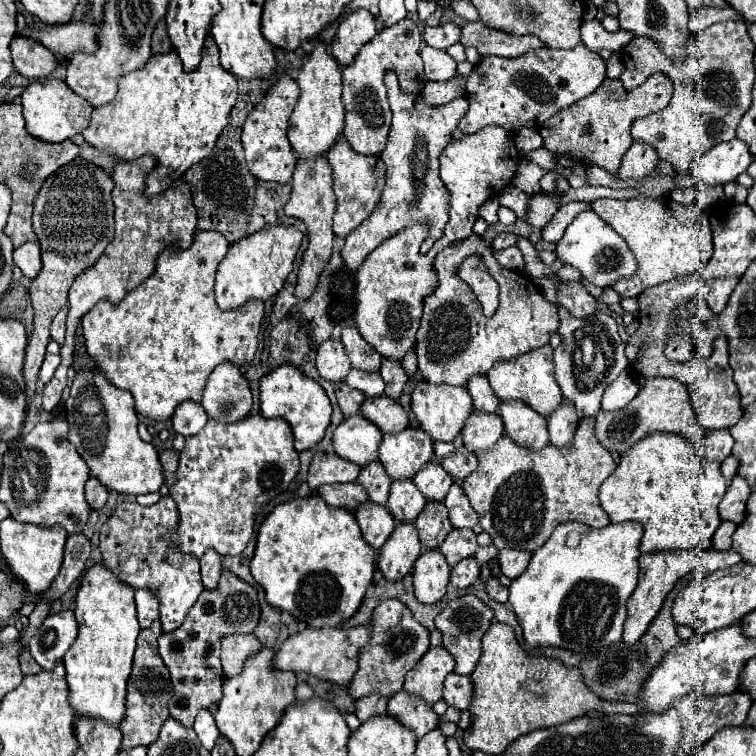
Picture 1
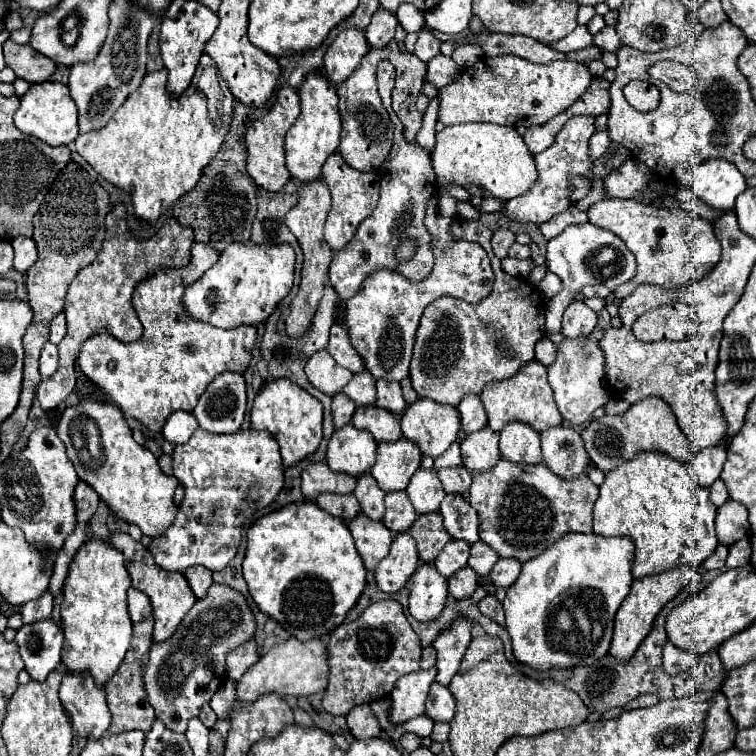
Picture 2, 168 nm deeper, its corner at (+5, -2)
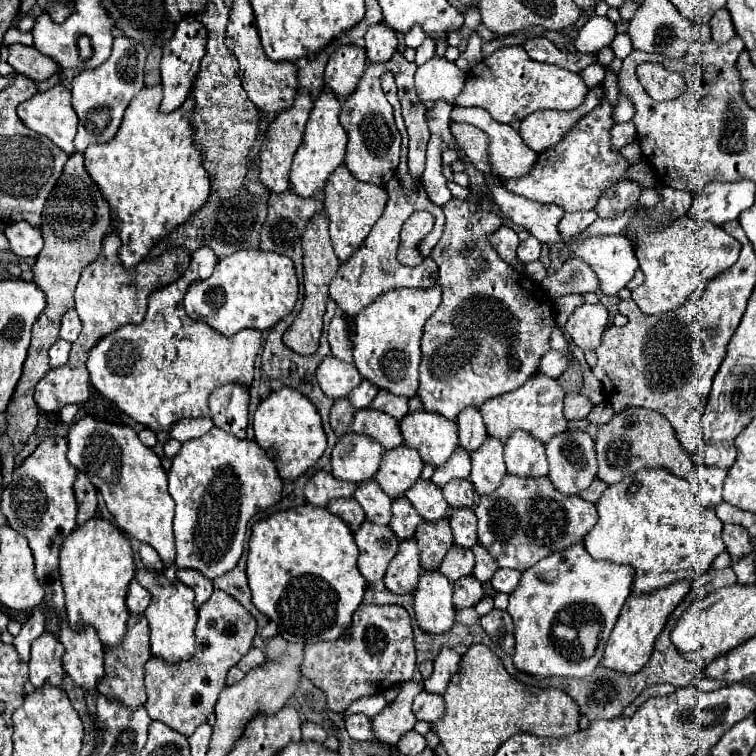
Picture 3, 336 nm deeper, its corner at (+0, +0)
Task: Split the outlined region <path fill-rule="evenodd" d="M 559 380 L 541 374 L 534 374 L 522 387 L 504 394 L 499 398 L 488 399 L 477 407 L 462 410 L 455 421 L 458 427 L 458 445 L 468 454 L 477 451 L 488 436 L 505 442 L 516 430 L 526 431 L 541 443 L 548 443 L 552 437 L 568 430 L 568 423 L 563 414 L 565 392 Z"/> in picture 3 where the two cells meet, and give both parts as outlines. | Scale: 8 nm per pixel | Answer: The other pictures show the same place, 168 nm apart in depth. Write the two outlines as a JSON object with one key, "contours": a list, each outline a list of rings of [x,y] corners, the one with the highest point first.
{"contours":[[[[534,374],[522,387],[504,394],[499,398],[488,399],[479,411],[486,426],[488,436],[505,442],[516,430],[526,431],[541,443],[548,443],[552,437],[568,430],[568,423],[563,414],[565,392],[559,380],[541,374]]],[[[467,407],[467,410],[462,410],[455,423],[458,427],[458,445],[468,451],[468,454],[477,451],[488,437],[477,407]]]]}

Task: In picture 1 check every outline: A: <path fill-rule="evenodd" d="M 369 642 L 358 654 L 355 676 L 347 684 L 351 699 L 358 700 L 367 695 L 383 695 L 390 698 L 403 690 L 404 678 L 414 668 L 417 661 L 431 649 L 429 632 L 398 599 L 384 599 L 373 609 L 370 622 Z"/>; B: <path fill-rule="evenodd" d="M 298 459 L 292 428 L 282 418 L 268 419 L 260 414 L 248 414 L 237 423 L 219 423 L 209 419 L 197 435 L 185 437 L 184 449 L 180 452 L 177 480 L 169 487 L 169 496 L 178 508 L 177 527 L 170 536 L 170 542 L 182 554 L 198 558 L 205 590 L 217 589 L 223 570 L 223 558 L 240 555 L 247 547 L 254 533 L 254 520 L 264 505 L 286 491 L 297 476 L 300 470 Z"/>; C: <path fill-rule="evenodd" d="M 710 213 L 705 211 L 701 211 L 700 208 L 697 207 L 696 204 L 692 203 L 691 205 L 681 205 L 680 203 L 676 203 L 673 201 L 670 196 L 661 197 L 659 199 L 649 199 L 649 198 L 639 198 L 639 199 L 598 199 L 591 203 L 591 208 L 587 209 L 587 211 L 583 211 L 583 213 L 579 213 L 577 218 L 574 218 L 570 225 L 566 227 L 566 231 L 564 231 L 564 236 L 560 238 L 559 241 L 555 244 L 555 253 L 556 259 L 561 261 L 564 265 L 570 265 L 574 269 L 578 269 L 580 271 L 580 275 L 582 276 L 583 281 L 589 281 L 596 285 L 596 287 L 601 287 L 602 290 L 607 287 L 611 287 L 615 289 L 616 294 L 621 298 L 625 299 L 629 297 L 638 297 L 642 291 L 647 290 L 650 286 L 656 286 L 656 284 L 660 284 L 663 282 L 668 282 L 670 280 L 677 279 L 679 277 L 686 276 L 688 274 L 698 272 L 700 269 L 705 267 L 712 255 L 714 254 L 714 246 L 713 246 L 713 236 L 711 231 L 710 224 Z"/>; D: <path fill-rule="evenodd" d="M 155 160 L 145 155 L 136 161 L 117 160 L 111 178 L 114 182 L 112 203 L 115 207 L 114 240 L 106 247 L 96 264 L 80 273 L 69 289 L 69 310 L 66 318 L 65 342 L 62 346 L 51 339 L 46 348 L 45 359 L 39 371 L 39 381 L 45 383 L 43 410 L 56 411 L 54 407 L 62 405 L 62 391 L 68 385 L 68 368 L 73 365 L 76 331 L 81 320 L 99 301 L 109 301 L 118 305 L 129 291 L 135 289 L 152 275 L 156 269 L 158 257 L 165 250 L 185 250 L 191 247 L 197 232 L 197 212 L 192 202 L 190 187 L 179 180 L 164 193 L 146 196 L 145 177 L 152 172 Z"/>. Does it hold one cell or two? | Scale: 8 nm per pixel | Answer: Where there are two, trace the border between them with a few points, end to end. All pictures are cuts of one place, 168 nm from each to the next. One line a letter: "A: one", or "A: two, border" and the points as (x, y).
A: one
B: two, border (223, 557), (212, 548), (208, 548), (199, 559)
C: two, border (590, 208), (627, 244), (637, 263), (637, 269), (629, 277), (622, 277), (611, 285)
D: two, border (61, 346), (59, 349), (60, 360), (47, 384)

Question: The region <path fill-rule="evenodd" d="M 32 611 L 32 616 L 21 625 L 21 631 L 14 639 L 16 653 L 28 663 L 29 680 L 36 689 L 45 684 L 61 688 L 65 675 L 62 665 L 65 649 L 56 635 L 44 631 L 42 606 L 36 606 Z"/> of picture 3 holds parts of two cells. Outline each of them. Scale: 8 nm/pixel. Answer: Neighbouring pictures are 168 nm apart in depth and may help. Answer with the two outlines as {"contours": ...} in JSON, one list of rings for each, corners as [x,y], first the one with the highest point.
{"contours":[[[[36,606],[32,611],[32,616],[27,620],[27,623],[21,625],[21,631],[13,642],[16,653],[24,662],[30,660],[32,643],[45,633],[45,617],[42,606]]],[[[45,632],[31,645],[29,680],[36,689],[45,684],[59,687],[63,683],[65,671],[62,665],[64,647],[56,635]]]]}

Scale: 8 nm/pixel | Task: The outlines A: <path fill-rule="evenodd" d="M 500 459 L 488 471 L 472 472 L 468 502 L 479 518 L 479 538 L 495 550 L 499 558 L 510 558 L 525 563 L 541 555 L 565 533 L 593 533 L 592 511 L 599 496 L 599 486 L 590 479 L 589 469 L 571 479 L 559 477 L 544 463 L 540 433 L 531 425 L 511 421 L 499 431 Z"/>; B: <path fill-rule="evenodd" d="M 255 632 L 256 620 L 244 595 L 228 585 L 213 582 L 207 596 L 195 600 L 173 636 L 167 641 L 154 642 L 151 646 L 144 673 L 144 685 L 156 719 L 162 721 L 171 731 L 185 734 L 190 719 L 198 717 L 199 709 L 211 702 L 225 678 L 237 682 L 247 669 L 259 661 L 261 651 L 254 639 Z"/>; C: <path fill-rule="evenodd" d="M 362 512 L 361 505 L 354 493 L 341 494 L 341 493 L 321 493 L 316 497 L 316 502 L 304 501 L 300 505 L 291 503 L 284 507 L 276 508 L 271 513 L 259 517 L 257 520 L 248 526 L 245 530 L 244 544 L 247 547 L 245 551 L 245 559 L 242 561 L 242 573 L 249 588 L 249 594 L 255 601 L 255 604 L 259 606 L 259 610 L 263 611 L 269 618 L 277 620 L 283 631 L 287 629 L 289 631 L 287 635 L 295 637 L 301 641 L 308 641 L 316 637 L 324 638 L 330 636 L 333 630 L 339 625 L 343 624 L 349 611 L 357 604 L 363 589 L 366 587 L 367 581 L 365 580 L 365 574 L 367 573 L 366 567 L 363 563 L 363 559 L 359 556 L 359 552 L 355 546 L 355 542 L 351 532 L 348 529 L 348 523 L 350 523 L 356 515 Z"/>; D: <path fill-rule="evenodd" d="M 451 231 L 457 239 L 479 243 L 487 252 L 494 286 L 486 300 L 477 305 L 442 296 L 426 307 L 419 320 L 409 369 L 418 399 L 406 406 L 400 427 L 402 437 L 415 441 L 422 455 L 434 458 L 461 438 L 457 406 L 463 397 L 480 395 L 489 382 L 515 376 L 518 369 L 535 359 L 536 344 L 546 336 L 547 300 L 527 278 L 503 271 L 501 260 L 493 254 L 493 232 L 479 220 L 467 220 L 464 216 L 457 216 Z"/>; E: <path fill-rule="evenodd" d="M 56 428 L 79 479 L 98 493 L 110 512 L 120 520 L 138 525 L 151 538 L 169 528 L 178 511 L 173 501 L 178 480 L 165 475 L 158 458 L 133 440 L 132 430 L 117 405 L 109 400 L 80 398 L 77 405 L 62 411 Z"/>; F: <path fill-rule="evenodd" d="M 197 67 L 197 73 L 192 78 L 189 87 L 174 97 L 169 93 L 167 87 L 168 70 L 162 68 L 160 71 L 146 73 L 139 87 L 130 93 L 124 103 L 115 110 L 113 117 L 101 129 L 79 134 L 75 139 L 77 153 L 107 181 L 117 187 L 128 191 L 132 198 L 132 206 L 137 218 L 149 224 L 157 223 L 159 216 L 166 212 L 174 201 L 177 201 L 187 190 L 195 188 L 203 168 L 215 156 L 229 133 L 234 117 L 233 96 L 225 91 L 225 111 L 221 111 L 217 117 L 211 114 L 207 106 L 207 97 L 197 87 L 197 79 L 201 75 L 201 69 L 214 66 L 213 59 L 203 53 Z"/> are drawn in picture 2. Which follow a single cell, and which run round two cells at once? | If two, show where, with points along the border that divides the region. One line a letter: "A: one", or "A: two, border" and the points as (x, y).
A: two, border (500, 457), (503, 456), (519, 463), (543, 462)
B: two, border (253, 638), (251, 637), (241, 642), (225, 656), (226, 677)
C: two, border (316, 502), (320, 508), (323, 508), (332, 515), (338, 516), (347, 524)
D: two, border (418, 397), (426, 396), (438, 402), (456, 406)
E: one
F: one

